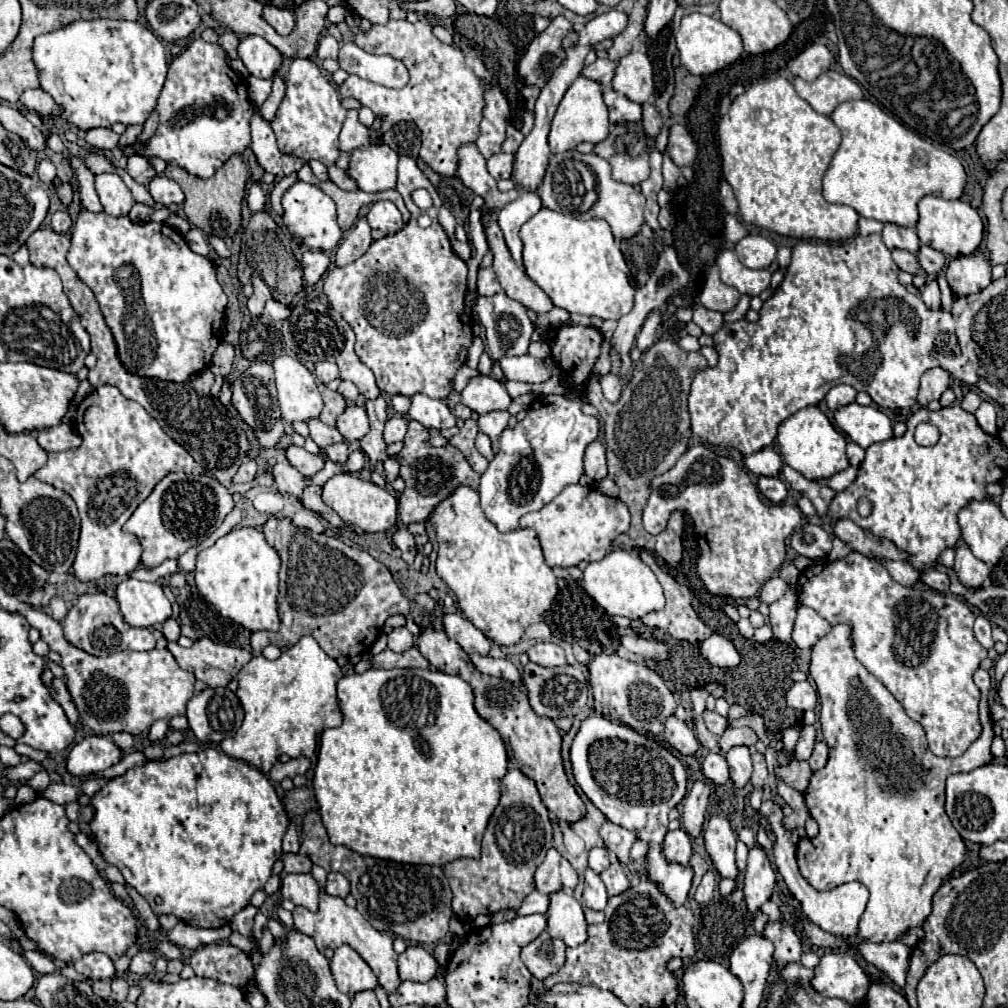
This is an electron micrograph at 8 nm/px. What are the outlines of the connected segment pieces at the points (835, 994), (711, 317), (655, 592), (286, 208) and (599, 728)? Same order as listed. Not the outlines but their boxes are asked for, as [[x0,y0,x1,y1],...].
[[811,952,871,1006],[693,306,723,336],[583,548,665,618],[283,182,343,252],[571,714,693,904]]

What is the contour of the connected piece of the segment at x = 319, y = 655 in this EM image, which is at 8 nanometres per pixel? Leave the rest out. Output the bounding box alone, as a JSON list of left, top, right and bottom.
[221,636,341,774]

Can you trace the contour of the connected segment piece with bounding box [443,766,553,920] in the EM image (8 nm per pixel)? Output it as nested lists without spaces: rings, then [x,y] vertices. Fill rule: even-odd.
[[[515,766],[509,768],[501,782],[501,800],[495,808],[483,836],[479,860],[453,860],[443,866],[449,880],[453,902],[451,910],[459,920],[473,920],[479,914],[495,914],[499,910],[517,910],[523,898],[535,890],[533,874],[543,862],[545,852],[553,846],[553,830],[547,808],[543,806],[535,782]]]

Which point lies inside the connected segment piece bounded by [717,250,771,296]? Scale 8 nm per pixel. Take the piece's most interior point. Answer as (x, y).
(753, 282)

